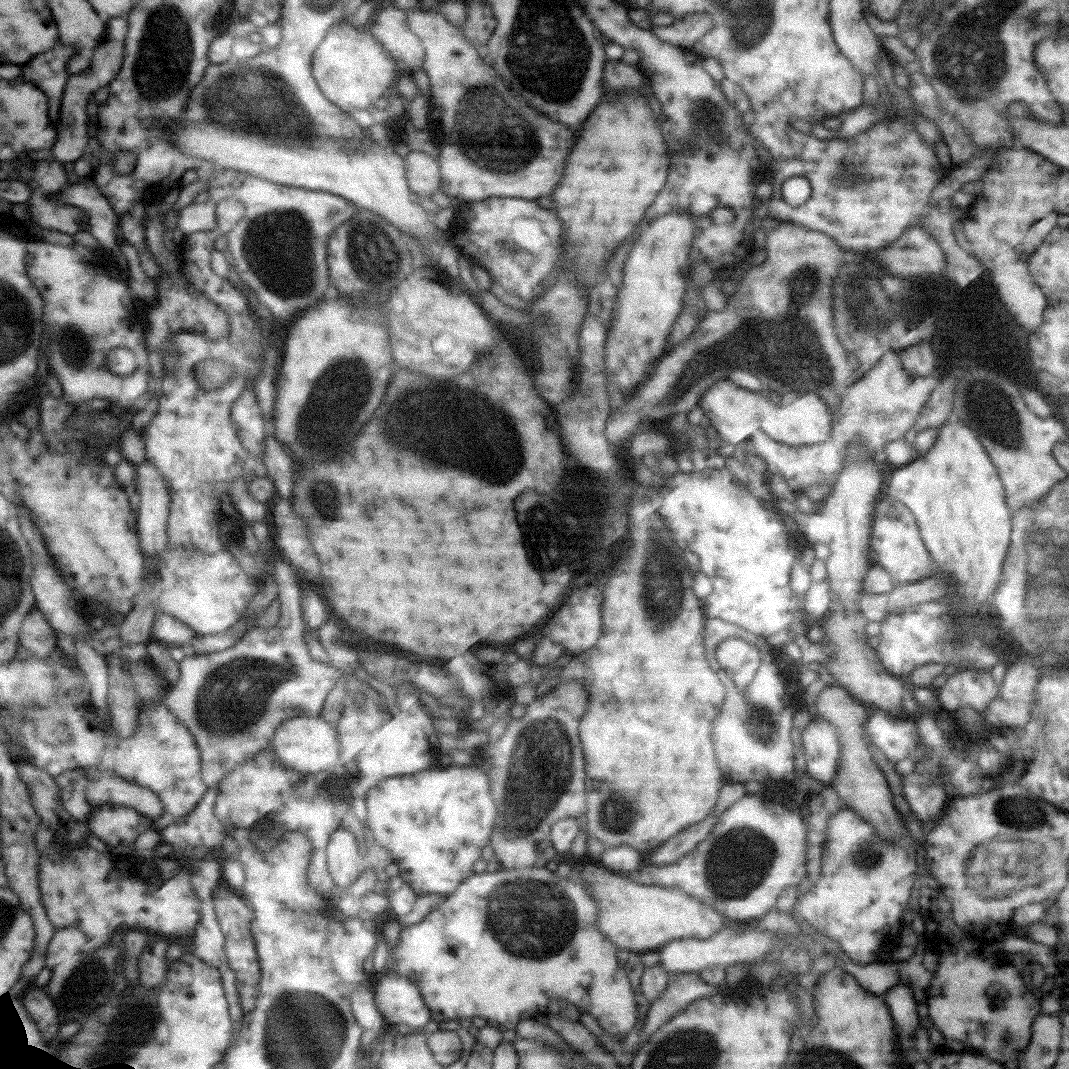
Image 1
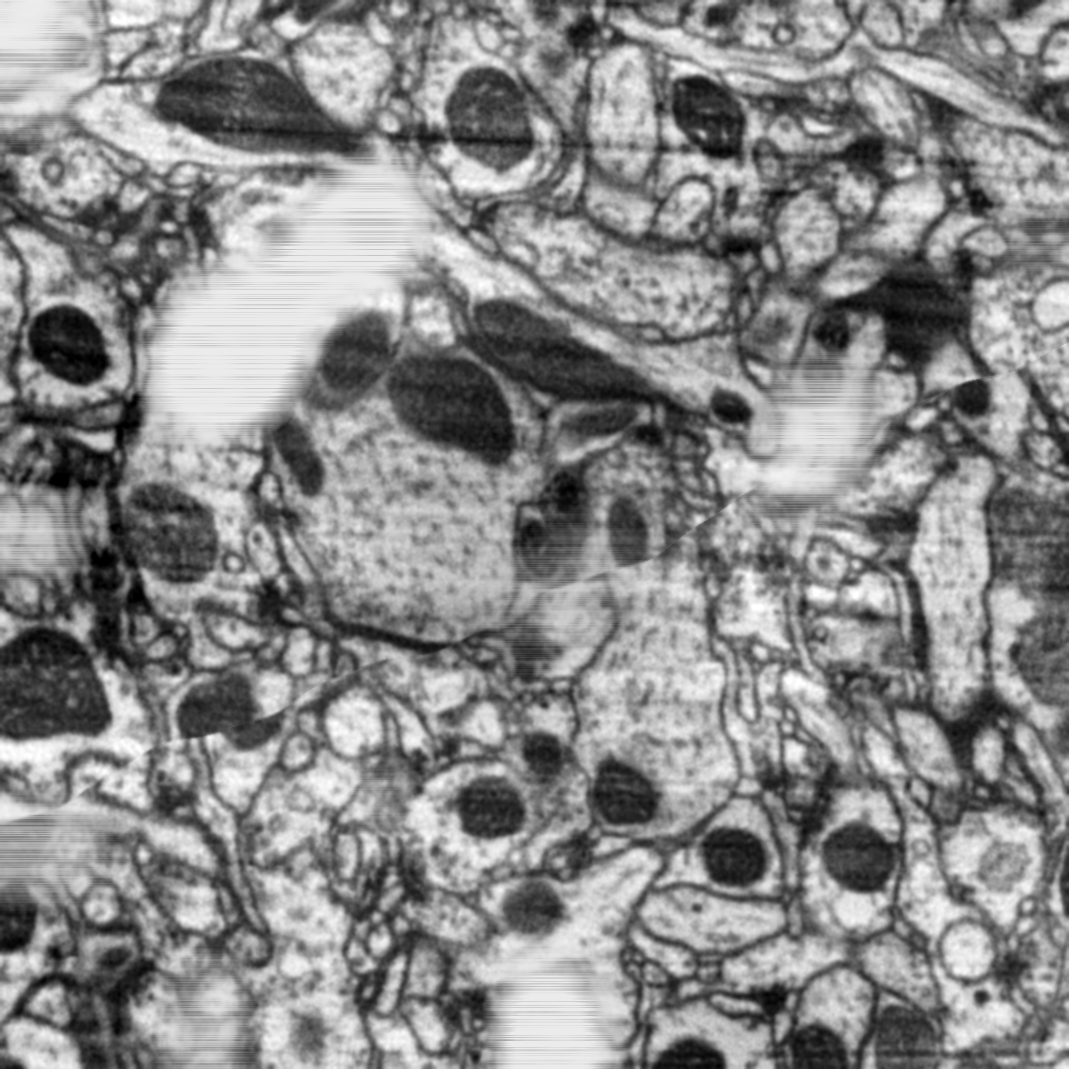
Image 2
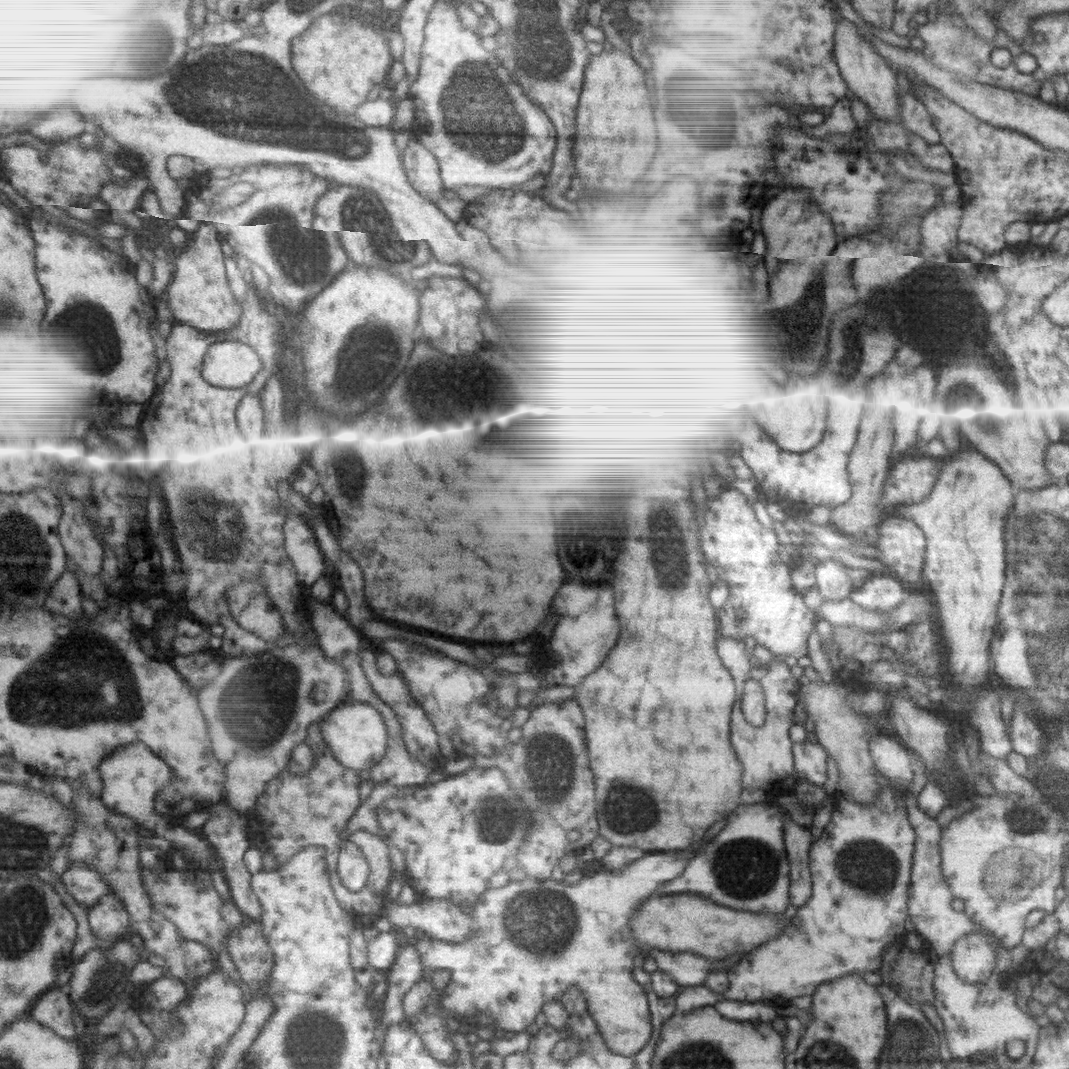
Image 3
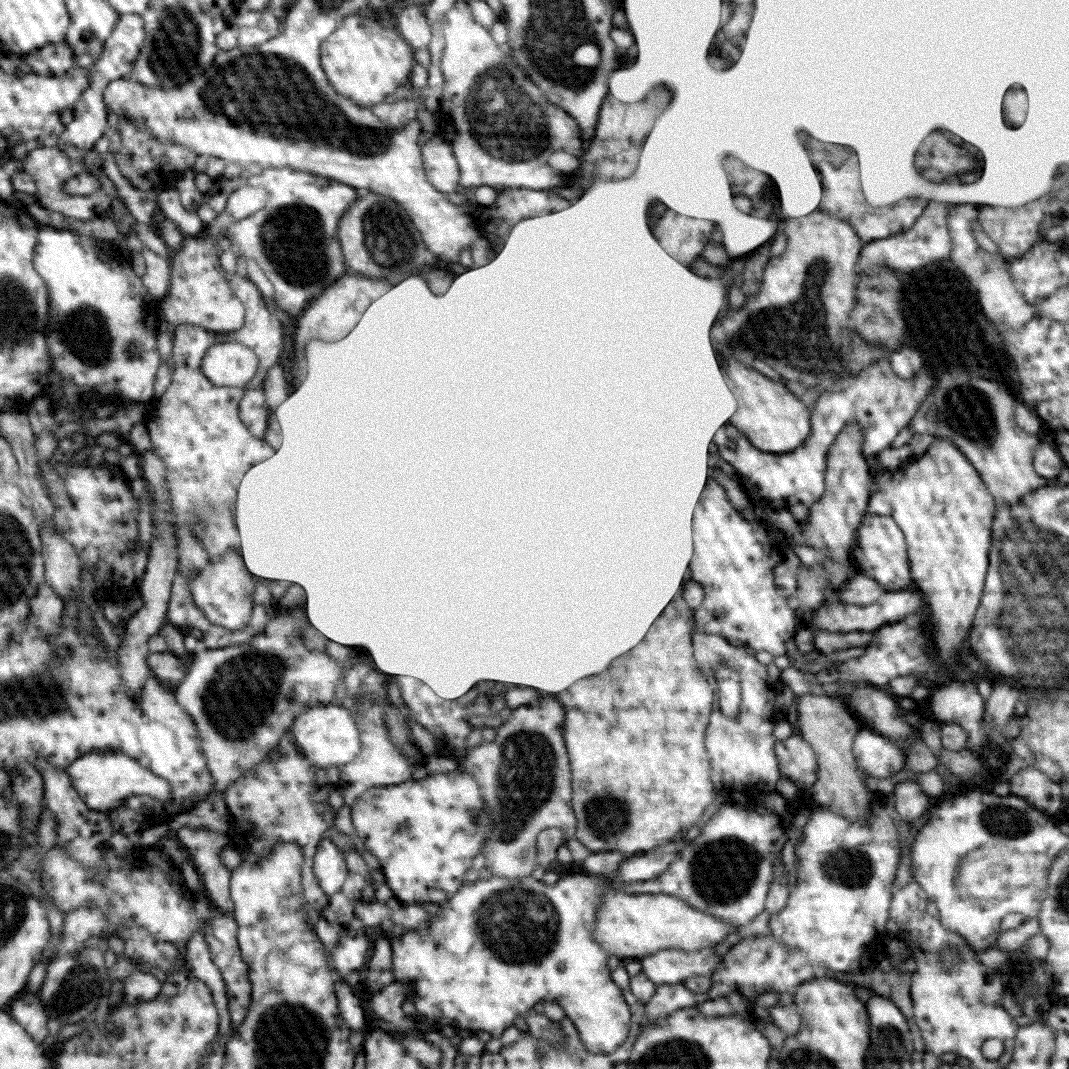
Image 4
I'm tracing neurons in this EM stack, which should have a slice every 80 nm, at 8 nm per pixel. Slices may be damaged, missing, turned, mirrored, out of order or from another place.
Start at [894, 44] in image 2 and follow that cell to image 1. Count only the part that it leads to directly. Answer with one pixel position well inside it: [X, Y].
[885, 0]

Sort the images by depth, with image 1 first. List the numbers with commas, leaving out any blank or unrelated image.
1, 4, 3, 2

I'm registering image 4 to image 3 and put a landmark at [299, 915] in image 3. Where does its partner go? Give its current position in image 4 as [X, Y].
[276, 915]

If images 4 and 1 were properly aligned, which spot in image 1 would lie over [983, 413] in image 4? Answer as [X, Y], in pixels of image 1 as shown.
[996, 403]

